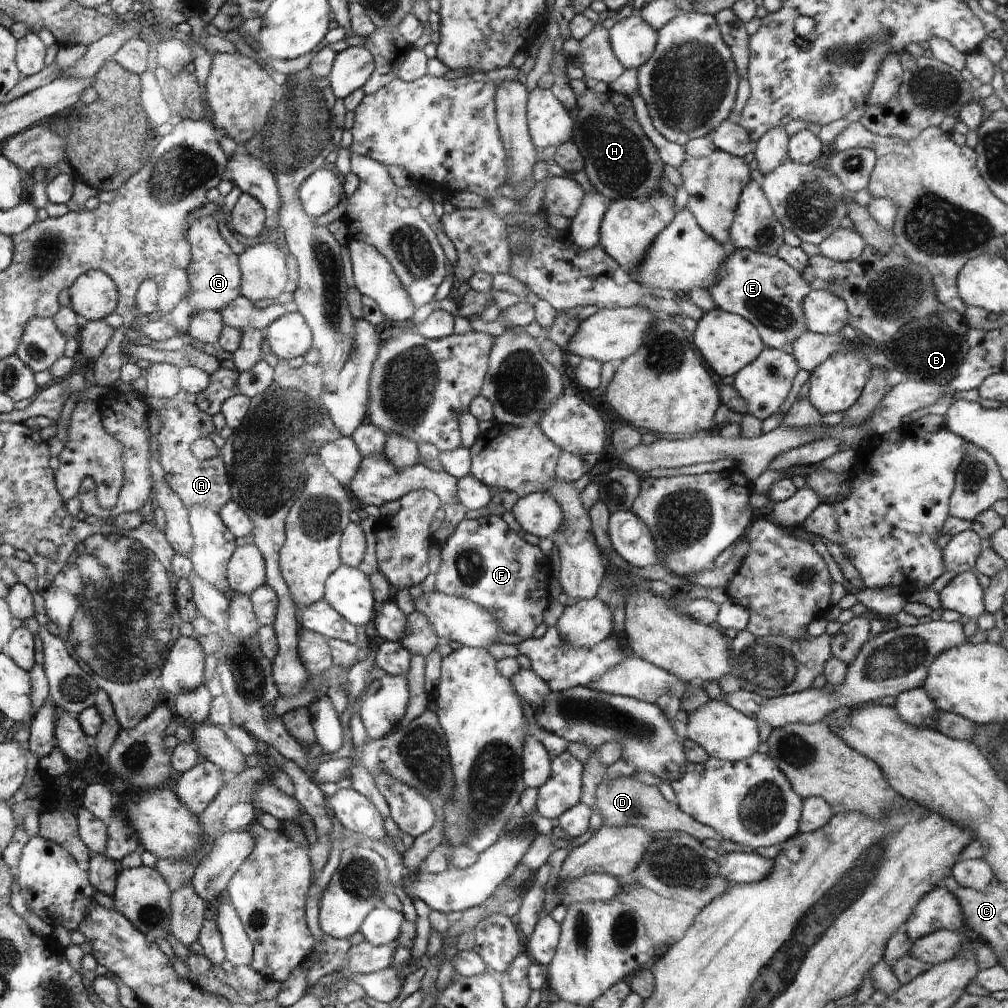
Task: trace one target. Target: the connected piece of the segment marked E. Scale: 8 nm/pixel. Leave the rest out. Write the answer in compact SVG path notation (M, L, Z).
M729 249L723 266L717 272L717 282L708 290L716 307L748 320L756 328L765 348L790 349L805 331L810 331L807 328L803 305L806 294L810 293L812 288L802 275L778 256L764 255L747 249Z

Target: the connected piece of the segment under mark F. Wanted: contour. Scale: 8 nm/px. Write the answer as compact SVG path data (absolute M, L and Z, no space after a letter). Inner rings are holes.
M484 516L478 520L465 518L441 548L441 566L436 574L436 591L477 603L496 616L502 631L528 639L532 630L542 624L542 612L548 604L550 572L552 566L542 554L542 550L510 530L500 516Z

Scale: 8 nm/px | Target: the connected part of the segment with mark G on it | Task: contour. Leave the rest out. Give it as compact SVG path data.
M214 215L200 217L191 227L189 241L193 248L192 268L189 272L194 275L193 284L195 293L186 298L172 313L170 324L178 328L178 332L188 332L191 315L200 309L224 311L228 306L241 296L240 282L243 282L243 274L240 274L241 266L238 266L238 254L234 248L224 239L219 221Z

